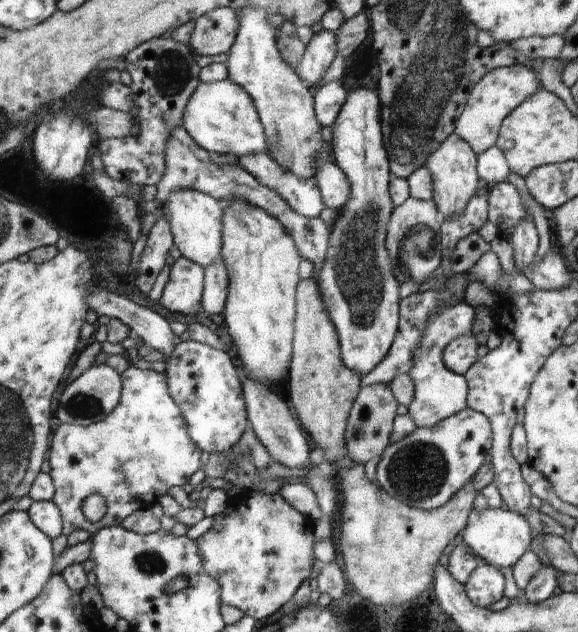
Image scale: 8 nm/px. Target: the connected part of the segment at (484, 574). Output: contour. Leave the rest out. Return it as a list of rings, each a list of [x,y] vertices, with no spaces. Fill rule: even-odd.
[[[480,564],[465,582],[465,593],[474,606],[489,608],[504,597],[504,574],[491,564]]]

